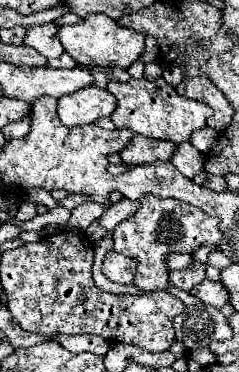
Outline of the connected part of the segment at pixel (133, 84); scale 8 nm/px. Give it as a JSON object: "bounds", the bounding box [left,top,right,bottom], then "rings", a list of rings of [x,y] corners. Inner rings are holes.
{"bounds":[107,78,211,144],"rings":[[[131,78],[127,82],[109,82],[107,90],[117,98],[117,108],[111,114],[113,124],[117,128],[129,128],[141,136],[155,140],[169,140],[175,144],[187,142],[195,130],[205,126],[205,120],[211,114],[211,110],[201,102],[179,96],[175,88],[167,84],[163,78],[157,80]]]}

